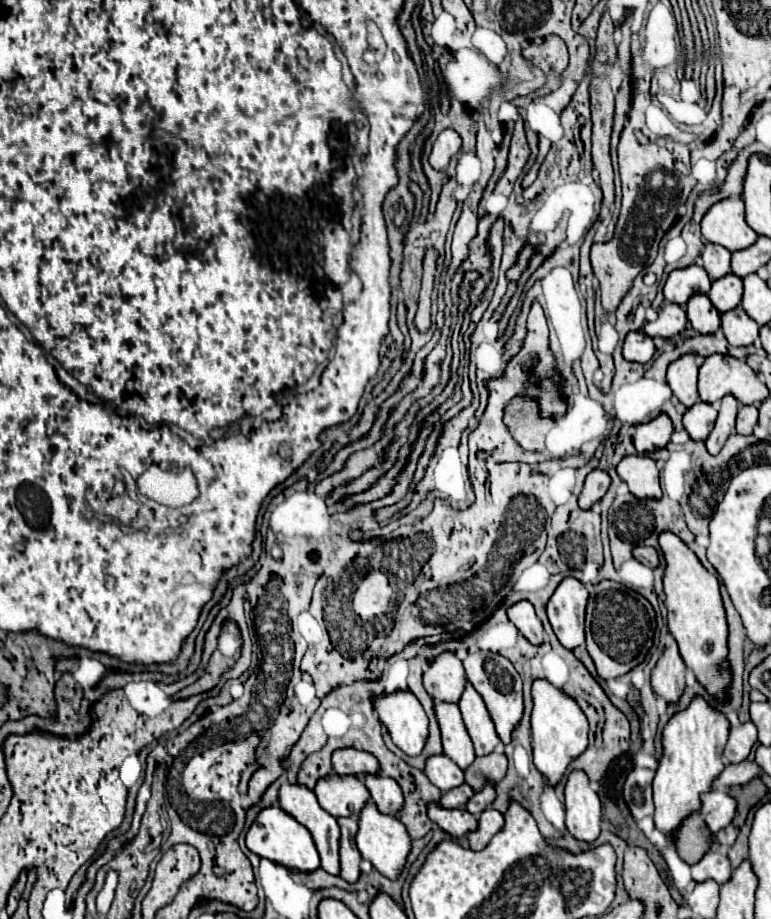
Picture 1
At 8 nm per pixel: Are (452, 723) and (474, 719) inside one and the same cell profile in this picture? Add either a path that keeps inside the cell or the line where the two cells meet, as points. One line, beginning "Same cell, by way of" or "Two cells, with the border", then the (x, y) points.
Two cells, with the border (458, 705), (464, 724), (466, 725), (466, 730), (468, 731), (470, 738), (472, 739), (474, 750), (476, 751), (477, 757)

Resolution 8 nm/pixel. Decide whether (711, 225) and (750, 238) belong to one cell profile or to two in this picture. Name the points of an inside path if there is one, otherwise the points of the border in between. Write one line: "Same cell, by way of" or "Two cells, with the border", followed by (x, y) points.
Same cell, by way of (749, 239)

